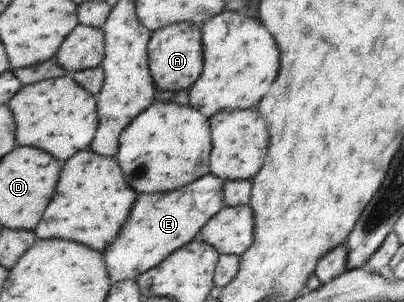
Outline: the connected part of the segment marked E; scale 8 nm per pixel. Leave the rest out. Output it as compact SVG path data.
M210 173L184 186L180 190L172 192L139 193L135 208L132 209L131 217L124 225L123 232L116 238L116 242L104 253L107 260L108 270L114 283L124 280L136 281L139 276L152 270L155 266L162 264L166 258L171 257L176 250L180 250L189 242L199 236L200 230L204 228L225 206L224 183L222 178Z

